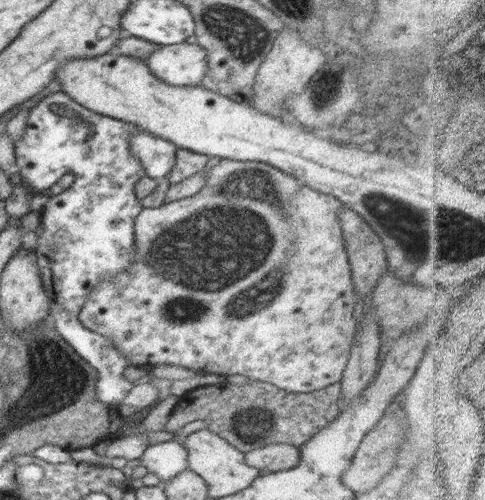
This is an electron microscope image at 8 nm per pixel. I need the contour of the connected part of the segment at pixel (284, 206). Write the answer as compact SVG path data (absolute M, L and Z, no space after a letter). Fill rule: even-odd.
M216 159L216 160L215 160L215 164L214 164L214 165L212 165L212 166L211 166L211 167L210 167L210 168L209 168L209 170L208 170L208 173L206 173L206 174L205 174L205 176L207 176L207 179L206 179L206 180L205 180L205 185L204 185L204 186L203 186L203 187L202 187L202 188L201 188L201 191L200 191L200 192L199 192L199 193L196 193L196 194L193 194L193 195L192 195L192 196L191 196L191 197L183 197L183 198L182 198L182 199L180 199L180 200L176 200L176 201L171 201L171 200L169 200L169 201L168 201L168 202L166 202L166 203L165 203L165 204L164 204L164 205L162 205L162 206L161 206L161 207L158 207L158 208L156 208L156 207L152 207L152 208L146 208L146 207L143 207L143 209L142 209L142 210L141 210L141 211L140 211L140 214L138 214L138 216L137 216L137 217L136 217L136 218L135 218L135 224L134 224L134 226L135 226L135 228L134 228L134 230L135 230L135 238L136 238L136 252L134 252L134 262L132 262L132 268L128 268L128 270L126 270L126 272L124 272L124 274L118 274L118 276L115 276L115 277L114 277L114 280L113 280L113 281L111 281L111 280L104 280L104 281L100 281L100 282L99 282L99 285L96 285L96 286L95 286L95 288L96 288L96 290L92 290L92 294L90 294L90 296L88 296L88 302L86 302L86 303L85 303L85 304L84 304L84 308L82 308L82 310L80 310L80 314L79 314L79 319L80 319L80 322L81 322L81 323L82 323L82 324L83 324L83 325L84 325L84 326L85 326L85 327L88 327L88 328L89 328L89 329L90 329L90 330L93 330L93 331L96 331L96 332L97 332L97 333L98 333L98 334L101 334L101 335L102 335L102 336L105 336L105 337L106 337L106 338L109 338L109 339L110 339L110 340L111 340L111 341L112 341L112 342L113 342L113 343L114 343L114 344L115 344L115 347L116 347L116 348L117 348L117 349L118 349L118 350L119 350L119 353L120 353L120 354L121 354L121 355L122 355L122 356L123 356L123 357L124 357L124 358L126 358L126 360L127 360L127 361L128 361L128 362L129 362L129 364L130 364L130 365L134 365L134 366L135 366L135 367L138 367L138 368L151 368L151 369L153 369L153 367L154 367L154 366L155 366L155 365L156 365L156 364L166 364L166 365L167 365L167 366L168 366L168 367L172 367L172 368L184 368L184 369L191 369L191 370L206 370L206 372L216 372L216 374L226 374L226 376L224 376L224 378L229 378L229 377L230 377L230 376L231 376L231 375L232 375L232 374L244 374L244 377L246 377L246 378L250 378L250 379L254 379L254 380L255 380L255 381L257 381L257 382L266 382L266 383L270 383L270 384L272 384L272 385L275 385L275 386L276 386L276 388L278 388L278 390L280 390L280 395L279 395L279 396L277 396L277 397L276 397L276 398L275 398L275 401L276 401L276 402L278 402L278 403L283 403L283 400L284 400L284 394L286 394L286 392L288 392L288 393L289 393L289 392L290 392L290 394L309 394L309 401L305 401L305 403L306 403L306 402L308 402L308 403L309 403L309 404L310 404L310 406L313 406L313 407L315 407L315 408L316 408L316 407L317 407L317 400L316 400L316 399L315 399L315 398L314 398L314 397L313 397L313 396L312 396L312 393L313 393L313 392L316 392L316 391L317 391L317 390L324 390L324 387L327 387L327 386L328 386L328 385L332 385L332 384L335 384L335 383L341 383L341 377L342 377L342 374L343 374L343 371L344 371L344 368L345 368L345 367L346 367L346 366L347 366L347 361L348 361L348 360L349 360L349 353L350 353L350 352L351 352L351 346L350 346L350 345L351 345L351 343L352 343L352 339L353 339L353 337L352 337L352 336L353 336L353 335L354 335L354 334L355 334L355 333L356 333L356 332L357 332L357 331L356 331L356 327L357 327L357 322L356 322L356 321L355 321L355 320L354 320L354 306L355 306L355 305L356 305L356 303L357 303L357 298L356 298L356 294L355 294L355 291L354 291L354 287L355 287L355 286L354 286L354 283L353 283L353 279L352 279L352 270L351 270L351 267L350 267L350 264L349 264L349 259L348 259L348 256L347 256L347 251L346 251L346 250L345 250L345 244L344 244L344 237L343 237L343 230L342 230L342 228L341 228L341 226L340 226L340 224L341 224L341 222L340 222L340 221L339 221L339 214L340 214L340 213L341 213L341 209L344 209L344 206L345 206L345 204L344 204L344 203L343 203L343 202L341 202L341 201L340 201L340 200L339 200L339 199L337 199L337 198L336 198L336 197L334 197L334 196L332 196L332 195L329 195L329 194L326 194L326 193L322 193L322 192L321 192L321 189L313 189L313 188L312 188L312 186L310 186L310 185L308 185L308 184L307 184L307 183L306 183L306 182L305 182L305 181L304 181L304 178L301 178L301 177L300 177L300 178L296 178L296 176L292 176L292 175L289 175L289 174L288 174L288 173L284 173L284 172L282 172L282 171L281 171L281 170L280 170L280 169L274 169L274 168L273 168L273 166L270 166L270 165L266 165L266 164L265 164L265 162L258 162L258 161L248 161L248 162L242 162L242 161L237 161L237 160L230 160L230 159Z

